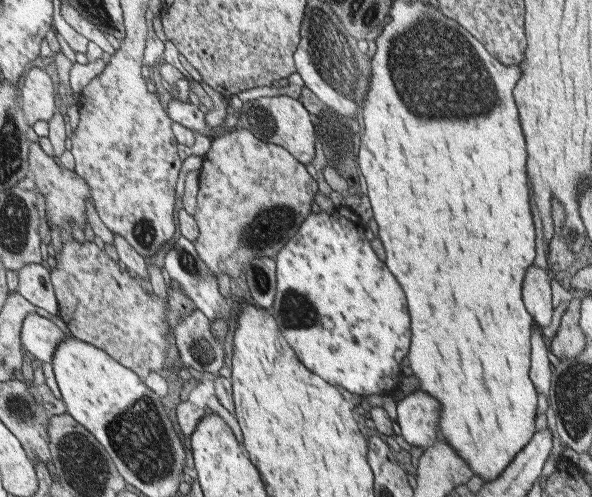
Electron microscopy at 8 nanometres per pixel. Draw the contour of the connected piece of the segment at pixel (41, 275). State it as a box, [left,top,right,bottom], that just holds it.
[18,263,60,315]

